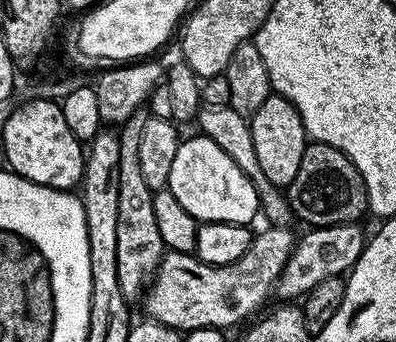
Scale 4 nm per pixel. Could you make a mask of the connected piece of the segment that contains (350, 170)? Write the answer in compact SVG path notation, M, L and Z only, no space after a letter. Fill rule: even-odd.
M310 141L306 145L299 172L295 172L295 180L287 187L287 199L292 217L302 218L309 228L360 223L369 210L369 193L359 168L342 150L322 142Z

